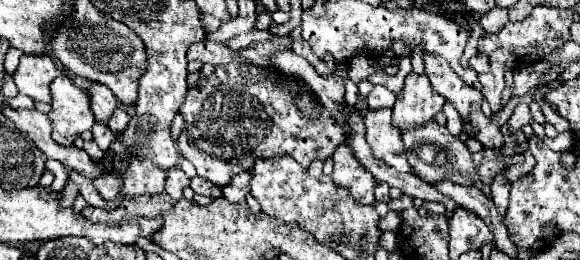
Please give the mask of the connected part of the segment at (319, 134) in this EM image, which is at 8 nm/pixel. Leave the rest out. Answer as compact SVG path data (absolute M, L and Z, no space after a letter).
M240 63L216 67L216 71L210 77L200 79L192 89L188 89L186 101L180 107L182 115L186 117L186 123L184 123L184 131L178 137L178 149L182 157L186 157L196 167L200 177L224 187L230 183L234 175L250 171L256 159L278 157L278 155L290 155L304 169L308 169L308 165L314 159L324 161L326 157L334 153L334 149L340 143L344 143L344 129L330 119L330 113L326 109L322 109L318 123L308 123L308 119L304 119L300 111L296 109L294 95L288 89L274 87L276 85L274 77L250 83L240 77L238 69L240 69Z

